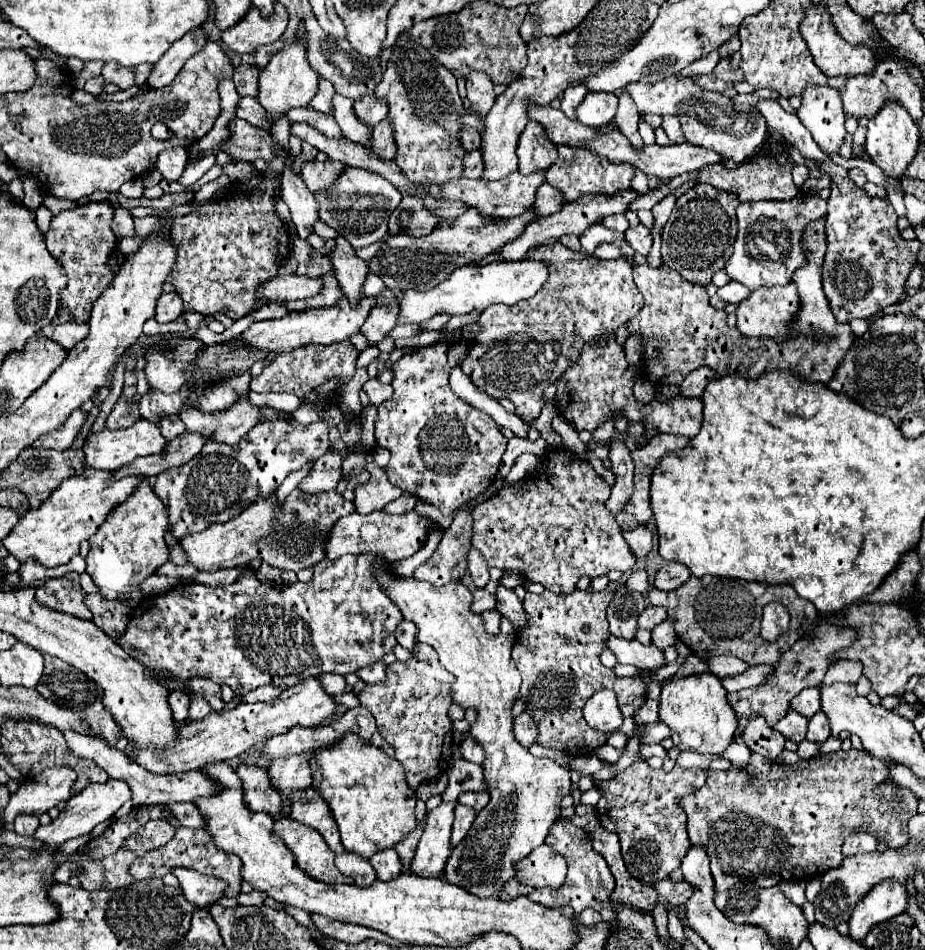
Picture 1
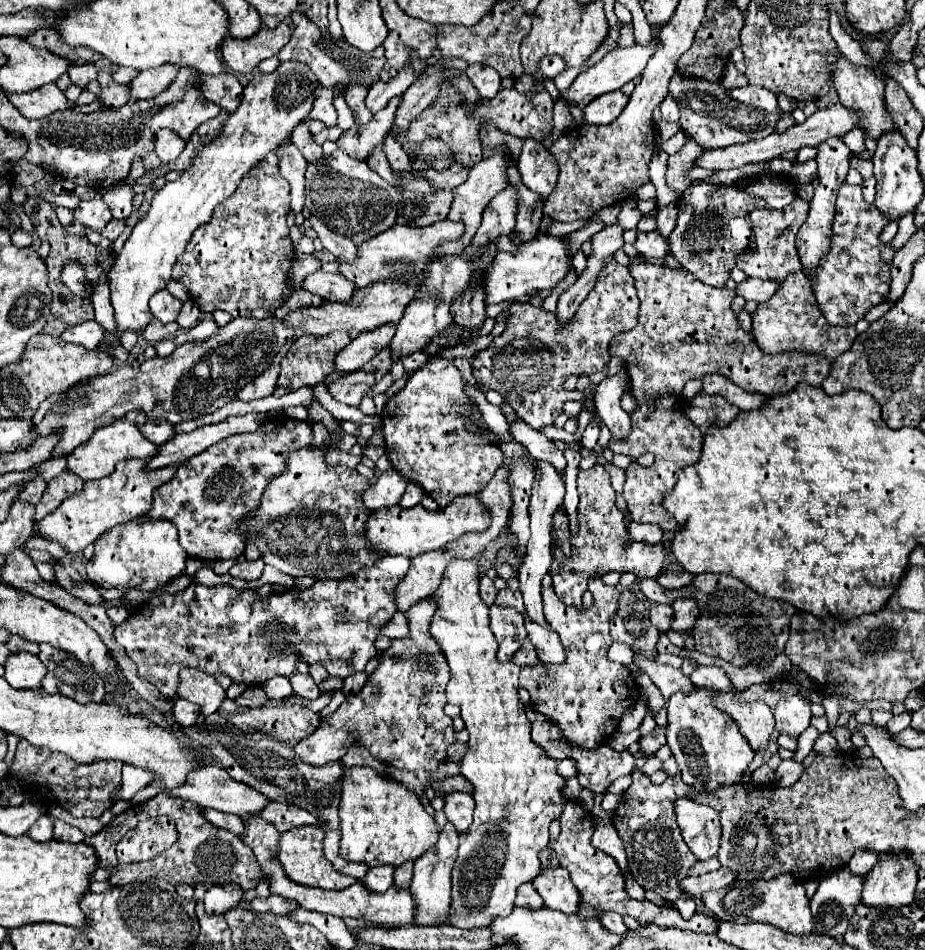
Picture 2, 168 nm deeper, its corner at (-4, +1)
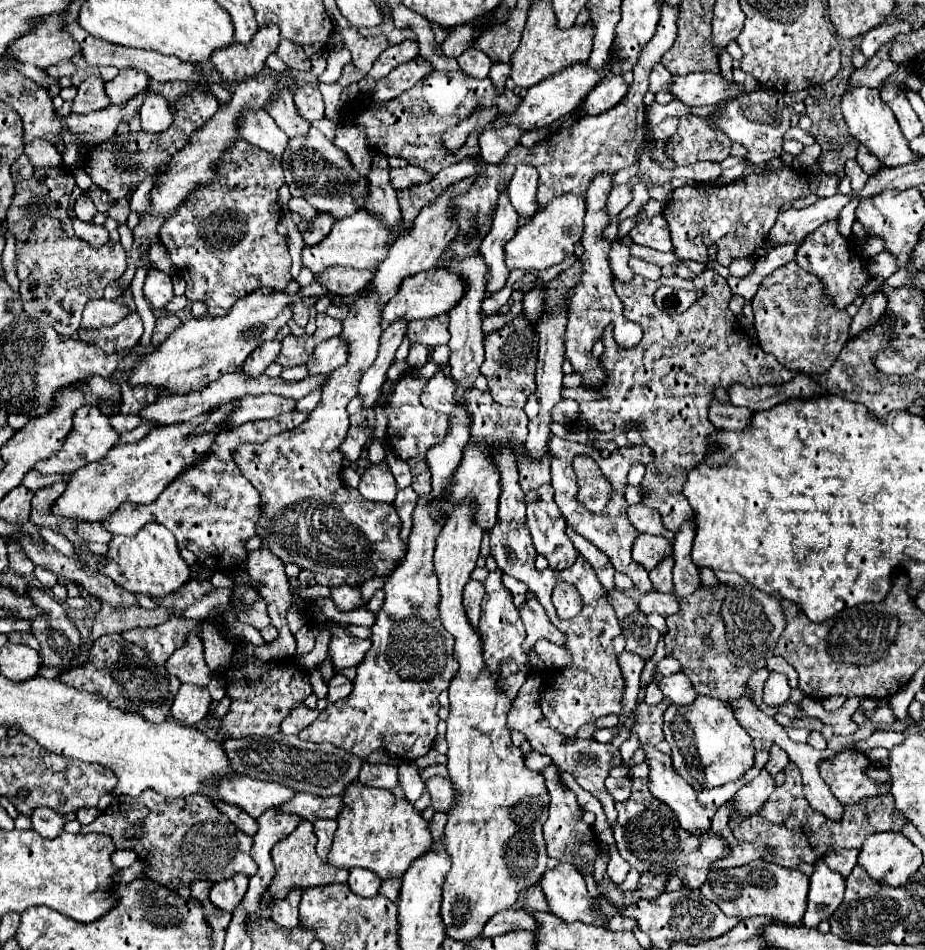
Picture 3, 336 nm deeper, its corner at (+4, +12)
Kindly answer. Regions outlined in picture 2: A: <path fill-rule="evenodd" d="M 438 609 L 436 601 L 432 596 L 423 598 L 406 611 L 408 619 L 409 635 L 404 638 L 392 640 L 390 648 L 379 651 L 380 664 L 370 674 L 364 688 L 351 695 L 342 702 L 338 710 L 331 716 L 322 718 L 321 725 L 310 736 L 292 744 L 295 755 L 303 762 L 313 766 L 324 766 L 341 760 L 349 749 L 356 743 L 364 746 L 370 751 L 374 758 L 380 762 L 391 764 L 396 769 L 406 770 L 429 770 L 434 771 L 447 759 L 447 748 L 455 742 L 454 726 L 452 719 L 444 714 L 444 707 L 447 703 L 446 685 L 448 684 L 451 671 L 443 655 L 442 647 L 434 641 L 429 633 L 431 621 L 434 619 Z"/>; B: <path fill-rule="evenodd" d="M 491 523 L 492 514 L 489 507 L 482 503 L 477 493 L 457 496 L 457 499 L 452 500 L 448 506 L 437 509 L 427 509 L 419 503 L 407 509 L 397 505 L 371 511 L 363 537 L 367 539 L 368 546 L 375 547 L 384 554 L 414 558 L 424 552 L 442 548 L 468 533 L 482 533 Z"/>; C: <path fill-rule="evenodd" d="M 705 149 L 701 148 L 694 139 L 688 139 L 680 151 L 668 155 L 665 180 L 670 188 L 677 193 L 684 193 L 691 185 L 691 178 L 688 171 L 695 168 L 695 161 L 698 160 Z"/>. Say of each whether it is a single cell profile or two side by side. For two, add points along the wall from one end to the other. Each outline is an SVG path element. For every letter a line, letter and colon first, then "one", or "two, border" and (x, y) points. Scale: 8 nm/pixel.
A: one
B: one
C: one

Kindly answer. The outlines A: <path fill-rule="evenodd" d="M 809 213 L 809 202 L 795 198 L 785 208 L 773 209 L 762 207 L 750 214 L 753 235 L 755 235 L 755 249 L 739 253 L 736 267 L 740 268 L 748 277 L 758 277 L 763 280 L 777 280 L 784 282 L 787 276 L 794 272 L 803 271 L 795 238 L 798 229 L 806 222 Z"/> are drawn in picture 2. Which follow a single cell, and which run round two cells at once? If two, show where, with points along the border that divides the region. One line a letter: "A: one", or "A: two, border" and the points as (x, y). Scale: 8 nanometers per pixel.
A: one

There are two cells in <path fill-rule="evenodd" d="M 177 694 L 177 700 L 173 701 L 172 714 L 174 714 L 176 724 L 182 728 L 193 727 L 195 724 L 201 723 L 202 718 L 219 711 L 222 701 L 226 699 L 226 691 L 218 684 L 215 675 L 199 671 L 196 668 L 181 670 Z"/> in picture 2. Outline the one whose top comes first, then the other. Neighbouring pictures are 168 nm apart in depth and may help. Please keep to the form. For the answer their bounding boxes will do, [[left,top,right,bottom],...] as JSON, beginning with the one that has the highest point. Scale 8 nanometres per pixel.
[[177,668,226,718],[172,697,202,728]]

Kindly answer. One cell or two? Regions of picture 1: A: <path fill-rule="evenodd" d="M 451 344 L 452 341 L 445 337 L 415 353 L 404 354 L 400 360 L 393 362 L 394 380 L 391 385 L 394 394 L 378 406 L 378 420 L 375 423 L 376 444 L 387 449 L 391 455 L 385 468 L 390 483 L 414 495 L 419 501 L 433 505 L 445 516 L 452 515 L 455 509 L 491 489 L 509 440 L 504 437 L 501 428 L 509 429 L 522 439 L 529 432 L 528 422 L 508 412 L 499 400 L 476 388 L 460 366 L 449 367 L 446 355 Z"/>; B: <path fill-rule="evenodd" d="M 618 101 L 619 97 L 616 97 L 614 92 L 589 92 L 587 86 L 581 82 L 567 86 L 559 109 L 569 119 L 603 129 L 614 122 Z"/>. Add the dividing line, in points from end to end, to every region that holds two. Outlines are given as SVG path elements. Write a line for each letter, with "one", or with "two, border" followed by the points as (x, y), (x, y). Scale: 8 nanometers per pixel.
A: two, border (451, 369), (448, 375), (451, 390), (465, 402), (485, 412), (501, 427)
B: two, border (589, 92), (574, 108), (576, 119)

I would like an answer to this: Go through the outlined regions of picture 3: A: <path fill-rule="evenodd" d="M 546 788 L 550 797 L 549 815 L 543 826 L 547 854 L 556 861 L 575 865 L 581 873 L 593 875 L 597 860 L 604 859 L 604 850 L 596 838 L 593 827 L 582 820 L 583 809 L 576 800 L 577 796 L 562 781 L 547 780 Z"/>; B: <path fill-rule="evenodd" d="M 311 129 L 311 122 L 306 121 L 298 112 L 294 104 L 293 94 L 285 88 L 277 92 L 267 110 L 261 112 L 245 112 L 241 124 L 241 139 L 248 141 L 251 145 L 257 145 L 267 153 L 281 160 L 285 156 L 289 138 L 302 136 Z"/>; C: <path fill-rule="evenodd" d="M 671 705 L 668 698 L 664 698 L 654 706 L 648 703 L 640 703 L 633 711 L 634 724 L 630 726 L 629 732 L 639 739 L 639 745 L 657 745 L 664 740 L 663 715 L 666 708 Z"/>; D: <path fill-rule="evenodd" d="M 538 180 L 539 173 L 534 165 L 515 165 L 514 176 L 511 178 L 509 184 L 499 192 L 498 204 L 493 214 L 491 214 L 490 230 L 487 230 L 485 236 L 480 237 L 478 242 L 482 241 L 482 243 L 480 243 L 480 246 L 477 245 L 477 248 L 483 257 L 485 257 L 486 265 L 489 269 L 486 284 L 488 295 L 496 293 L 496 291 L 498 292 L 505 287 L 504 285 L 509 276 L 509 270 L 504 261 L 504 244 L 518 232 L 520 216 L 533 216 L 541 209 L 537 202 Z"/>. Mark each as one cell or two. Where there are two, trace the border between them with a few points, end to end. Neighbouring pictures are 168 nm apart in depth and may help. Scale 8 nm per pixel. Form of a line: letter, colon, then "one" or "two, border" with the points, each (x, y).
A: one
B: two, border (267, 110), (267, 114), (288, 138)
C: one
D: two, border (506, 187), (509, 201), (520, 215)

